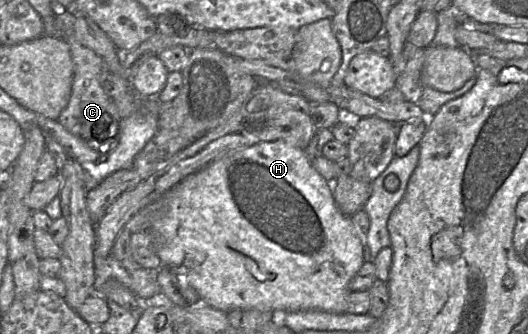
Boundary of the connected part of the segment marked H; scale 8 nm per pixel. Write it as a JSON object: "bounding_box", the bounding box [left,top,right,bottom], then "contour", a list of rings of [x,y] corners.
{"bounding_box":[150,140,364,314],"contour":[[[284,140],[261,142],[225,154],[195,173],[189,174],[160,198],[150,203],[152,224],[157,232],[157,254],[162,266],[172,269],[200,296],[201,303],[229,313],[232,310],[256,309],[264,312],[319,310],[333,314],[348,314],[350,282],[364,263],[363,248],[351,217],[341,213],[333,197],[333,185],[313,168],[305,151]]]}

